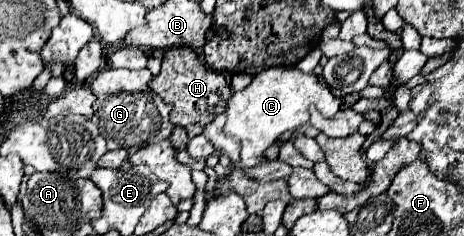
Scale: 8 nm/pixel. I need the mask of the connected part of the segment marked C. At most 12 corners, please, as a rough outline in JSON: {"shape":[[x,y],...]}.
{"shape":[[270,67],[232,93],[224,133],[240,167],[340,99],[314,73]]}

